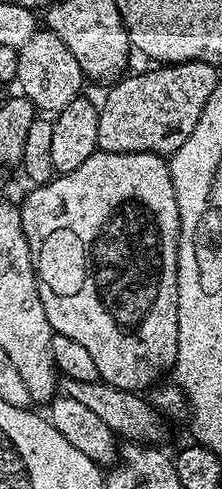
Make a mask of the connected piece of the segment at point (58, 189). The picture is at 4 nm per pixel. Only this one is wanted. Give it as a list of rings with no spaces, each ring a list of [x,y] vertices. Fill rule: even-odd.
[[[101,152],[86,158],[78,170],[70,170],[53,176],[49,184],[41,184],[31,189],[33,192],[19,205],[22,226],[29,242],[33,266],[36,269],[38,294],[46,310],[53,333],[66,338],[74,338],[94,358],[98,374],[104,383],[140,392],[151,389],[161,379],[163,372],[171,373],[176,367],[178,354],[178,246],[180,245],[180,215],[174,182],[170,178],[168,160],[155,152]]]

